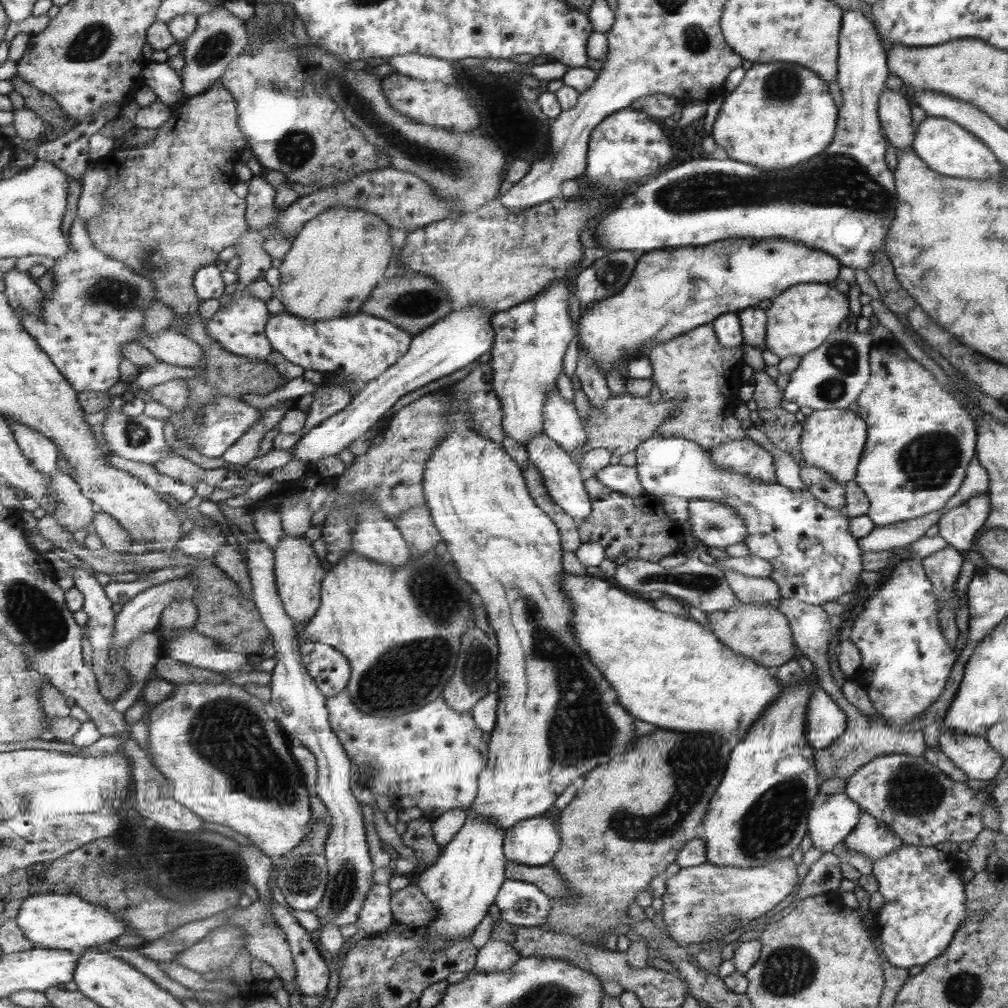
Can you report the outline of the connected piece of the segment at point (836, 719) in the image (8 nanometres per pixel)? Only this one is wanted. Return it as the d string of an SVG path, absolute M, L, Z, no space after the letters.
M819 685L810 688L804 713L803 736L814 752L831 745L845 728L845 715Z

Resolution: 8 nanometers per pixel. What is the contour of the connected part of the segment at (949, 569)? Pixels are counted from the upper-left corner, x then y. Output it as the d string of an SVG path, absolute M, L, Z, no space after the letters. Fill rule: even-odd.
M945 547L920 561L934 588L949 589L960 575L962 556L952 547Z

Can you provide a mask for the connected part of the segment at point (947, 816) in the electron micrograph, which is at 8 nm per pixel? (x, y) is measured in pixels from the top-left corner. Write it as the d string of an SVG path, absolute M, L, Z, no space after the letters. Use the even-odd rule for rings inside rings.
M885 754L883 756L877 756L867 762L867 764L862 764L845 782L843 793L846 793L853 802L860 807L860 812L866 812L870 814L873 818L876 818L881 823L885 823L889 830L900 838L905 845L911 846L928 846L933 847L939 842L967 842L974 840L975 836L981 832L984 828L983 817L981 816L981 811L985 803L993 802L989 790L977 790L967 787L964 782L955 782L951 780L948 776L945 776L944 772L941 772L936 765L929 764L929 761L923 756L909 756L906 754Z

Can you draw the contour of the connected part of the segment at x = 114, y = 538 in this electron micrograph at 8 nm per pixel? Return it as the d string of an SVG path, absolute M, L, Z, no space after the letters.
M99 511L94 518L94 529L102 540L103 546L114 552L126 553L127 548L135 543L129 532L123 530L121 524L109 513Z

